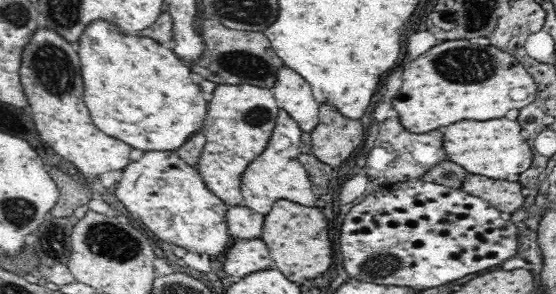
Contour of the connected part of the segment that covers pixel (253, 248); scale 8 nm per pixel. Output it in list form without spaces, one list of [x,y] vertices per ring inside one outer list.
[[[262,237],[249,240],[232,239],[225,251],[223,269],[232,277],[243,278],[256,270],[273,266],[273,257]]]

